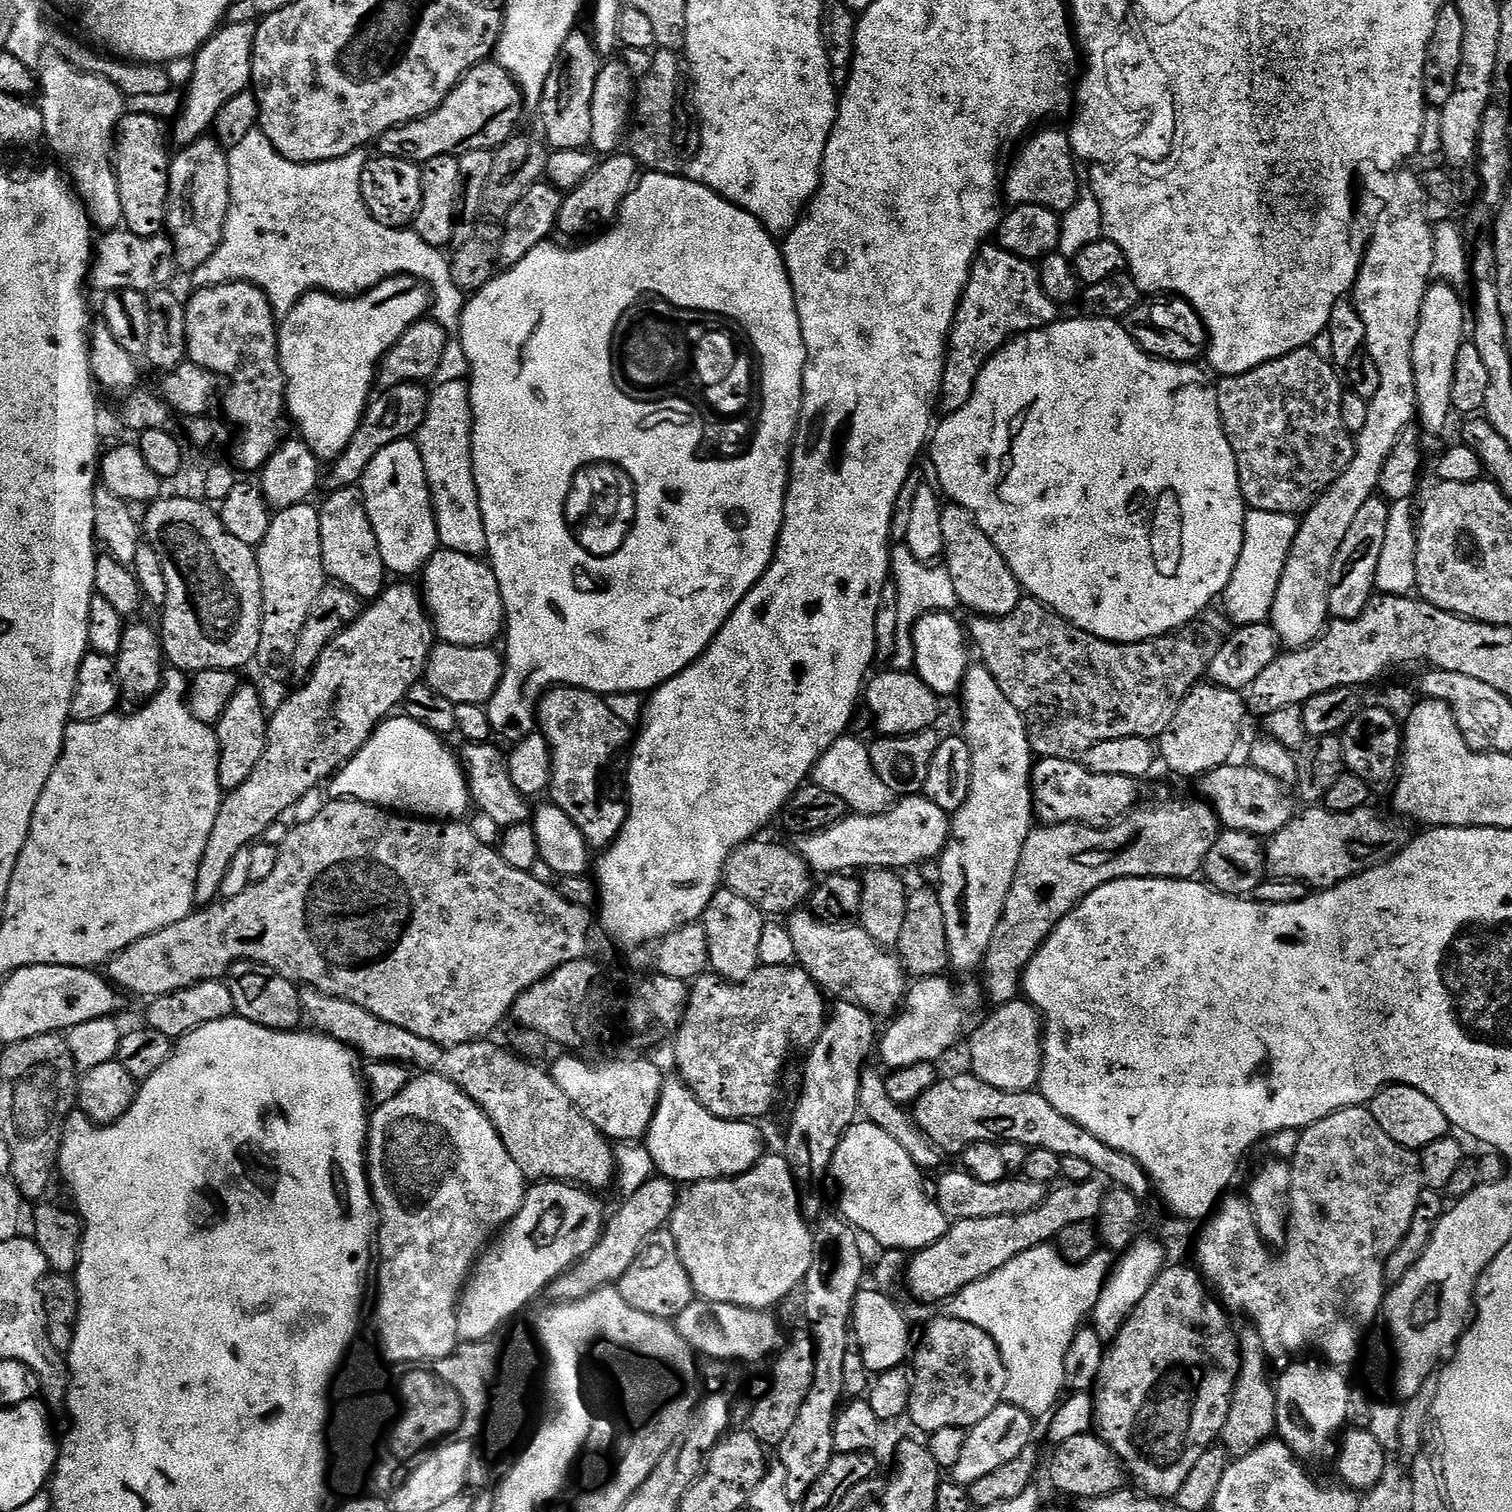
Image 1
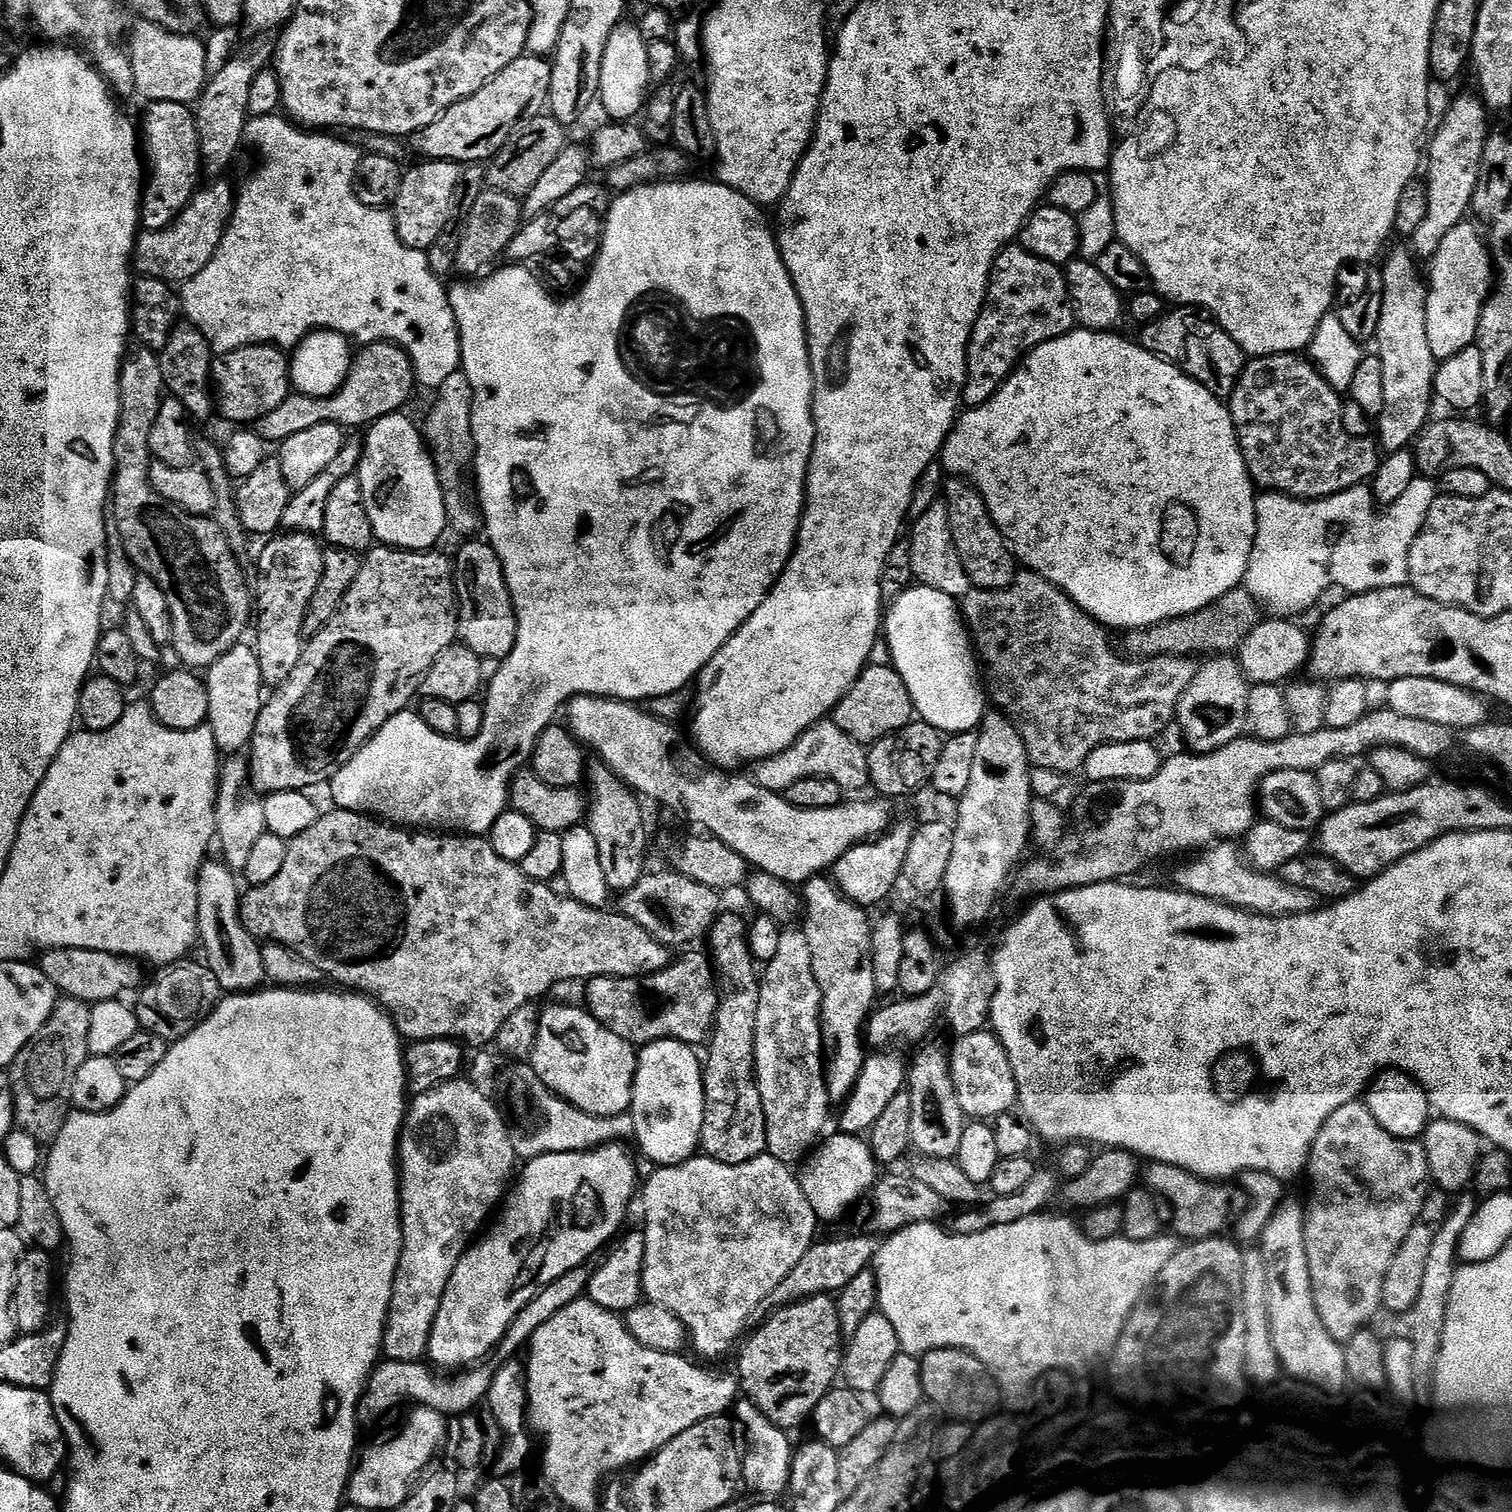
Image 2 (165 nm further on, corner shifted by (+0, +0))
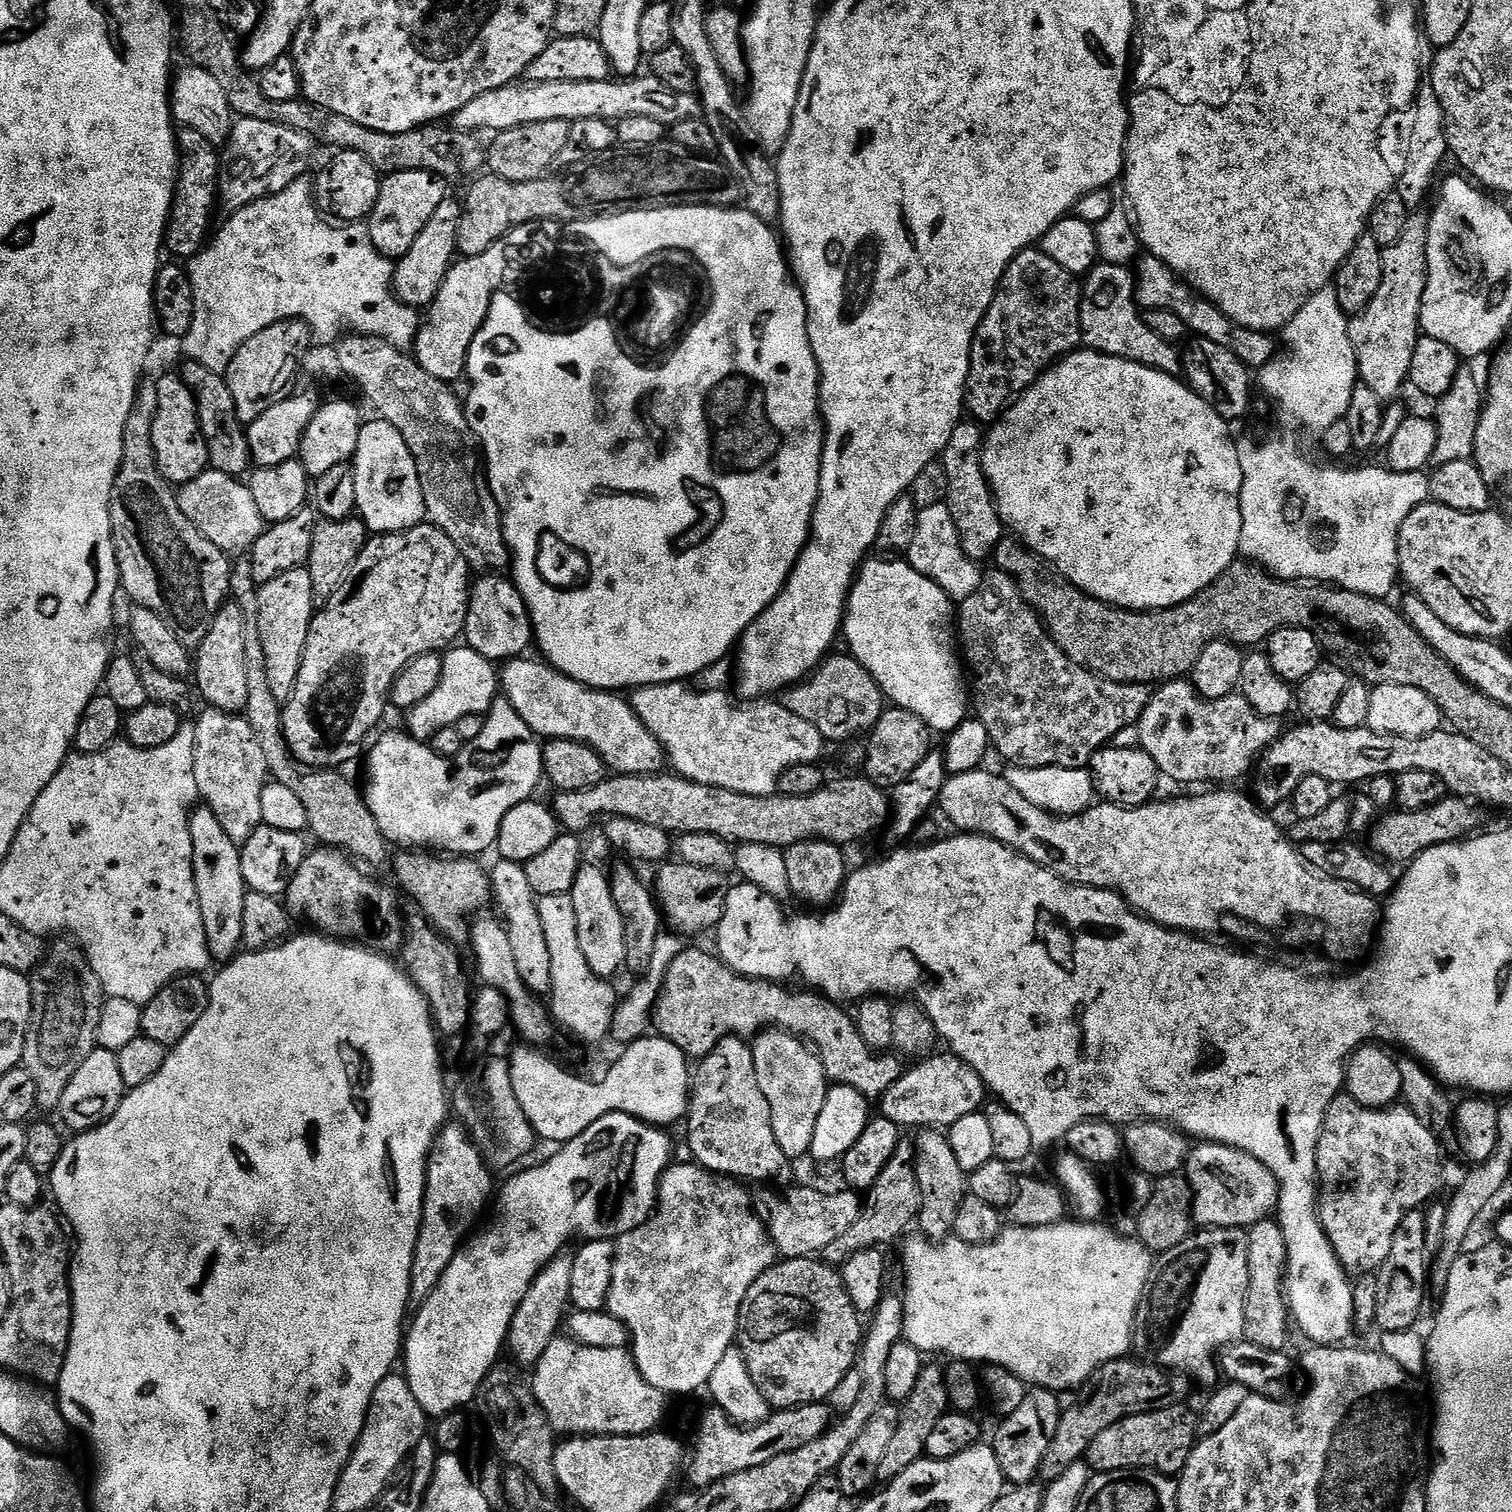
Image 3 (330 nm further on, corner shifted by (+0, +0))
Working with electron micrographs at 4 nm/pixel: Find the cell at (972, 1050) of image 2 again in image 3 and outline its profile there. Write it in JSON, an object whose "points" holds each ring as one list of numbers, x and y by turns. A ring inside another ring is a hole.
{"points":[[933,1054,909,1067,878,1101,879,1115,890,1122,915,1130,947,1130,958,1118,985,1107,986,1089,982,1078,964,1060,951,1054]]}

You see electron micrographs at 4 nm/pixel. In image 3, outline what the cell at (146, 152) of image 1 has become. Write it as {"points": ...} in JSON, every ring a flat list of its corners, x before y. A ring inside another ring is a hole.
{"points":[[187,130,179,133,178,152,180,157,176,193,168,215,168,229,164,232,164,248,167,255,168,252,172,255,169,257,187,262,206,247,213,231,212,211,217,211,220,187,220,152,217,145,206,142,202,134,194,134]]}

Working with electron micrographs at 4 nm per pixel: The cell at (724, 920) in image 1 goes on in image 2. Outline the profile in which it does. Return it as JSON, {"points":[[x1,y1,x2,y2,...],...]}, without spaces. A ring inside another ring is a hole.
{"points":[[725,911,717,916,712,924,712,931,706,937,707,951,714,969,718,985,718,1003,716,1023,707,1041,707,1058,703,1061,705,1114,702,1118,702,1130,699,1147,703,1155,723,1164,741,1164,765,1155,766,1118,762,1110,762,1098,756,1085,756,1027,758,1026,758,964,748,948,749,921,743,920,736,912]]}

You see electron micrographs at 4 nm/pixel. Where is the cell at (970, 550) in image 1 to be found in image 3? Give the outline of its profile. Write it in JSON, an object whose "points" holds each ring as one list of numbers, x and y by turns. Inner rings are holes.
{"points":[[961,422,957,424,954,434,950,434,950,442,946,442,942,453,944,484,948,487,946,503,954,518,962,550,977,562,991,561,1000,541,1006,536,1004,523,996,509,996,500,992,497,992,487,989,486,982,467,985,435,985,429,979,423]]}

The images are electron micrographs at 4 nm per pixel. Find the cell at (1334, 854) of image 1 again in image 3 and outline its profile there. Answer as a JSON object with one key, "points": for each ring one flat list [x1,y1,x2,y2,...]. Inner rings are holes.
{"points":[[1446,798,1426,810,1405,812,1403,810,1384,814,1377,819,1371,833,1371,851,1385,861,1404,860,1411,862,1427,850,1439,844,1454,844,1465,838,1471,837,1476,828,1483,822,1484,816,1475,803,1463,798],[1392,815,1393,816,1388,816],[1476,828,1476,829,1475,829]]}

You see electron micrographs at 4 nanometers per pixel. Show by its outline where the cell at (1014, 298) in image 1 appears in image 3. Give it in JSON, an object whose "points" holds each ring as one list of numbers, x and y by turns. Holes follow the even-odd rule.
{"points":[[1033,246,1025,248,1023,252,1019,252,1004,271,1004,277,1000,279,1000,284,996,287,994,298,990,302,990,306,986,310,986,314,982,318,982,322,976,331,976,337,972,343,972,353,970,354,970,374,968,381,964,387,964,406,967,415,973,421,979,422,981,425,988,426,1000,419,1004,415,1009,404,1022,395,1035,380,1044,373,1047,368,1052,367,1057,360,1063,360,1065,356,1071,352,1077,351,1081,347,1080,338,1080,293,1081,285,1078,283,1077,277,1071,276,1066,270,1062,270,1062,266,1058,266,1058,262,1054,262,1051,258,1046,258,1046,254,1040,251,1039,247]]}

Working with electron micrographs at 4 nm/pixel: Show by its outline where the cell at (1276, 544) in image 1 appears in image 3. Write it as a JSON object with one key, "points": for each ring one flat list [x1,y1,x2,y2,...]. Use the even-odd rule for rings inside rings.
{"points":[[1335,287,1323,288,1306,302,1306,306,1302,306,1302,310,1298,310,1298,314,1294,314,1292,321,1282,330,1288,353,1277,355,1259,369,1259,391,1261,388,1265,398,1277,408,1276,429,1261,444,1240,448,1244,479,1240,495,1240,556,1282,580,1319,582,1345,592,1388,598,1396,580,1398,584,1398,538,1402,522,1410,518,1419,504,1429,499,1429,477,1424,472,1393,472,1383,467,1368,468,1365,472,1323,468,1304,453,1304,435,1308,428,1321,427,1320,416,1328,416,1333,421,1347,417,1350,398,1358,383,1354,346,1350,346,1348,333,1349,319,1342,306,1338,306]]}

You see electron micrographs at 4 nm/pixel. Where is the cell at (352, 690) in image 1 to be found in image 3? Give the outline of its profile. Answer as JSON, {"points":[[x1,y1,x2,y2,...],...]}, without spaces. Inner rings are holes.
{"points":[[427,522,415,524,413,528,409,528,403,534,376,534,369,539,368,545,362,550,362,554,358,554,350,574,344,579,340,589,328,599,327,604,313,615,312,628,308,631,306,638,306,650,302,654,298,682,282,708,284,737,297,765,308,770,336,770,344,766,340,764,350,763,359,754,364,739,375,730,376,723,383,718,384,707,386,709,389,707,392,683,396,681,401,670,410,662,414,662,414,658,427,652,443,653,461,639,468,613,468,593,470,591,468,575,470,575,468,563,466,558,462,558,462,554,458,554,458,546,454,546,454,542,450,542,450,538,446,538,446,534,442,534,442,530,438,530]]}

